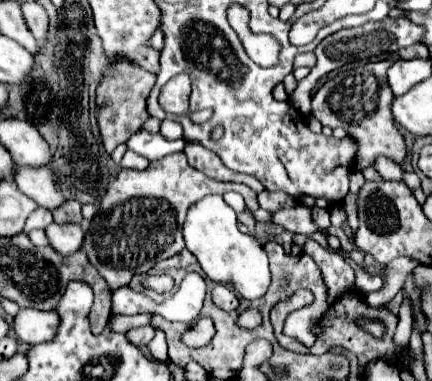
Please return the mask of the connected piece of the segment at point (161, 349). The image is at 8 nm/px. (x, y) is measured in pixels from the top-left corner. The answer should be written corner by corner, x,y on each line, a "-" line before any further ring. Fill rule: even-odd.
156,330
155,337
148,344
151,355
162,362
168,359
166,337
163,331

